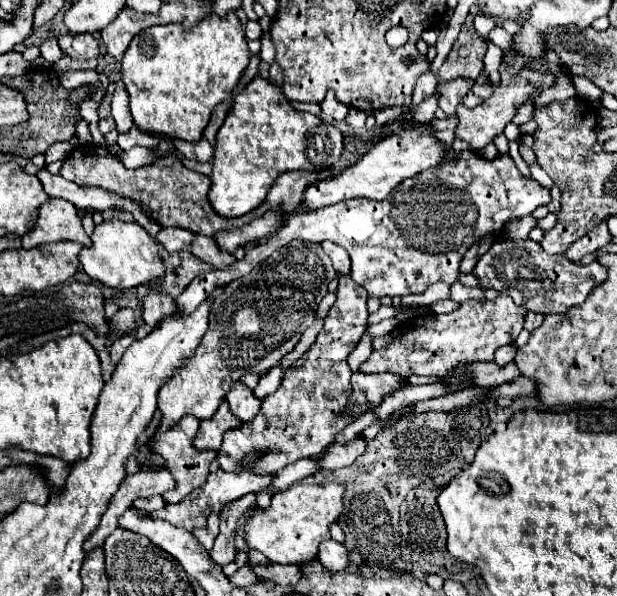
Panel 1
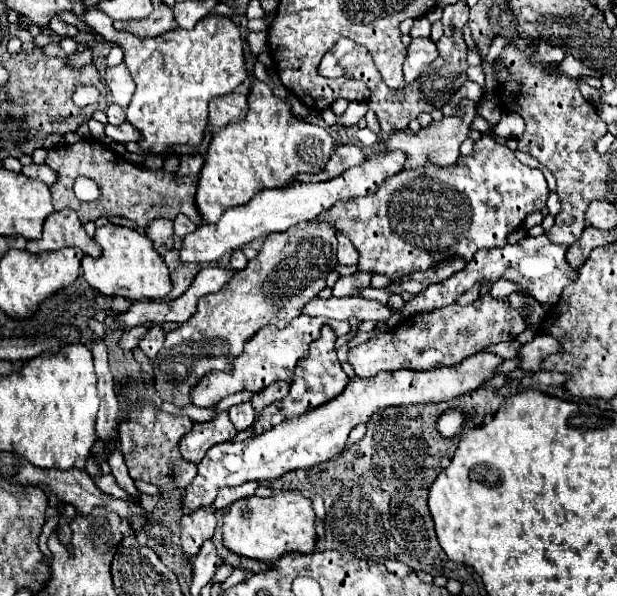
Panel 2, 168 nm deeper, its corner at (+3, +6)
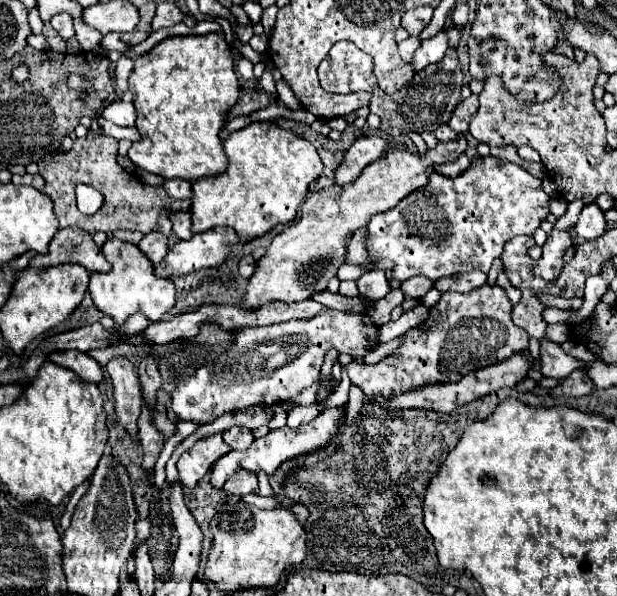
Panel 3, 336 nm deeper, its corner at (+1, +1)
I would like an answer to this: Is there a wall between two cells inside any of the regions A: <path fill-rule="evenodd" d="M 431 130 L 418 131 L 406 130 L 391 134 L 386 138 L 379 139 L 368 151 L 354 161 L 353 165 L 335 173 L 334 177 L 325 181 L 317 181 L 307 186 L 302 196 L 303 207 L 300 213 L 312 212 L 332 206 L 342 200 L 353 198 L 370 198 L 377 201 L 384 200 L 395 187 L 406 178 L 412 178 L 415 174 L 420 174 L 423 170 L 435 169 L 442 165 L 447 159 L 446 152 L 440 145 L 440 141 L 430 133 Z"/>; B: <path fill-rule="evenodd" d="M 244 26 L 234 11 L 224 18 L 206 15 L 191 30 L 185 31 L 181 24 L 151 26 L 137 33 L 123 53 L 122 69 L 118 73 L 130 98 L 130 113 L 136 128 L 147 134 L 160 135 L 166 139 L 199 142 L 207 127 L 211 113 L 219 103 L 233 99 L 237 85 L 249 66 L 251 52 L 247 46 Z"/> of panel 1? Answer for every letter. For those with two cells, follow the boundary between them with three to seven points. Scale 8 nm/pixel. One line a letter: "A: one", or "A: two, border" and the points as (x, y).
A: one
B: one

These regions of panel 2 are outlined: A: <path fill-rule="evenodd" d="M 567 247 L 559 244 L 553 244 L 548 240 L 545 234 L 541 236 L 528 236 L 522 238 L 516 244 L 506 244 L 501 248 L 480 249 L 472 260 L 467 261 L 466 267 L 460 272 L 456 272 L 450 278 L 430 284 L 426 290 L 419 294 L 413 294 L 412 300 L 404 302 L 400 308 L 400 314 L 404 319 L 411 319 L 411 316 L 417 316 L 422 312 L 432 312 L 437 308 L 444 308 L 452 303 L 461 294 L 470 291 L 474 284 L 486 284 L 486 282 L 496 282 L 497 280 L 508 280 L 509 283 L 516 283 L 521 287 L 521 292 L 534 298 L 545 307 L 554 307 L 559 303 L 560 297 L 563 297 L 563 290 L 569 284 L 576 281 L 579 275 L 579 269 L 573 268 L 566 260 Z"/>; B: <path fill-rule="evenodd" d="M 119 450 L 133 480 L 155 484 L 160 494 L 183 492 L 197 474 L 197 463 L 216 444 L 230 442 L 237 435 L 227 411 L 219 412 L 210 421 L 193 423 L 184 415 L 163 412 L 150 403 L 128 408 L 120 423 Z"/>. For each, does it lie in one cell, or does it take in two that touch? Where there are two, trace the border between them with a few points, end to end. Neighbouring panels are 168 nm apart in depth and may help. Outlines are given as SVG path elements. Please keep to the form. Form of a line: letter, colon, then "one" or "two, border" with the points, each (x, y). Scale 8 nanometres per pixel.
A: one
B: two, border (193, 423), (179, 440), (178, 445), (180, 454), (185, 459), (196, 463)

